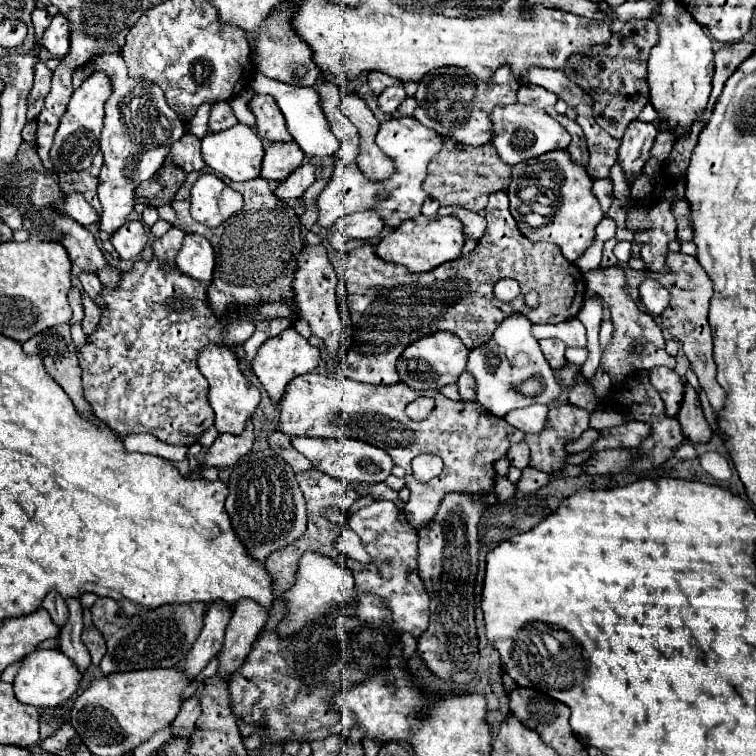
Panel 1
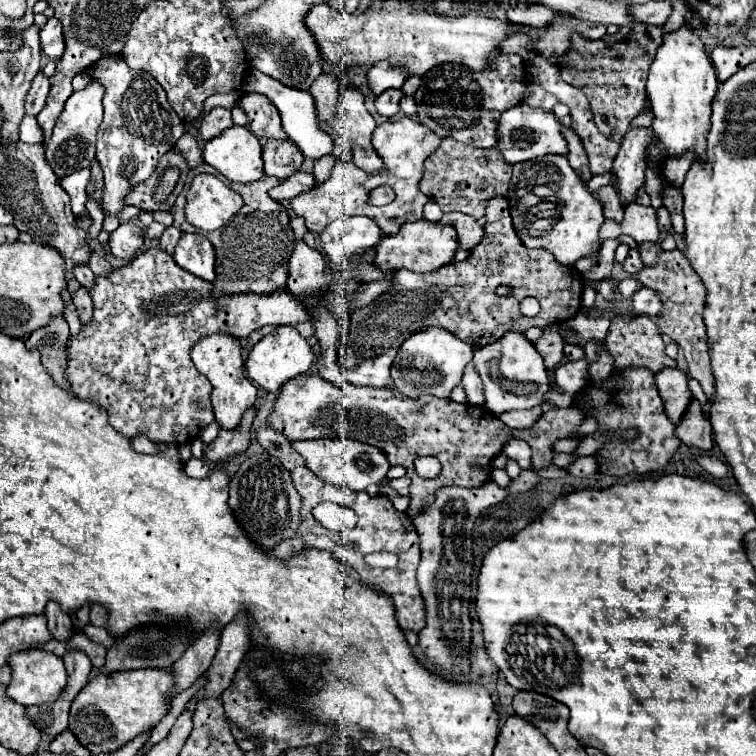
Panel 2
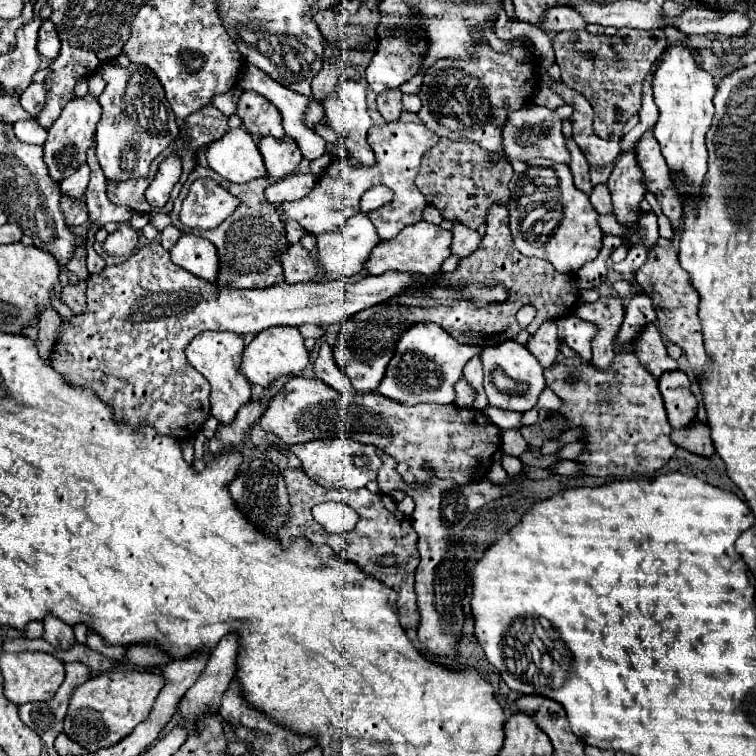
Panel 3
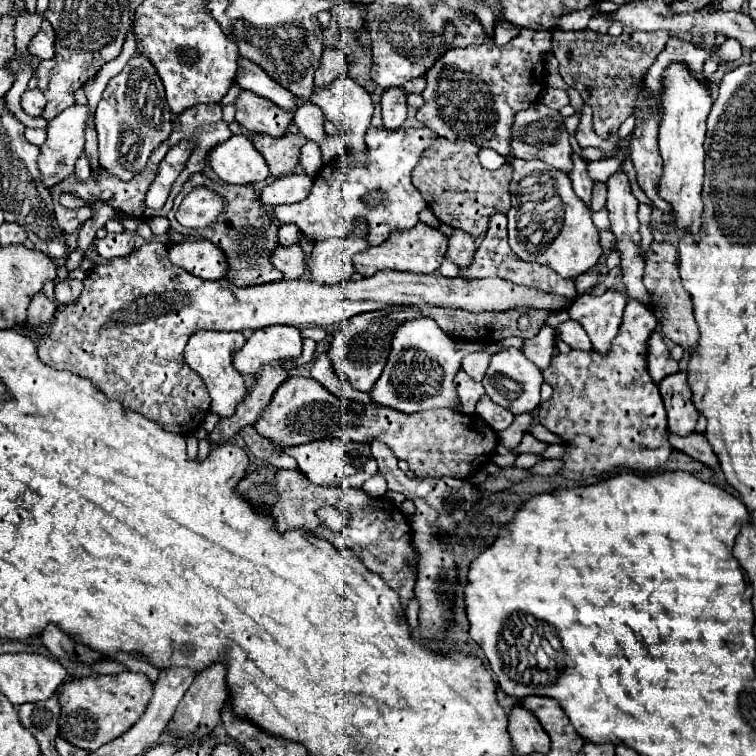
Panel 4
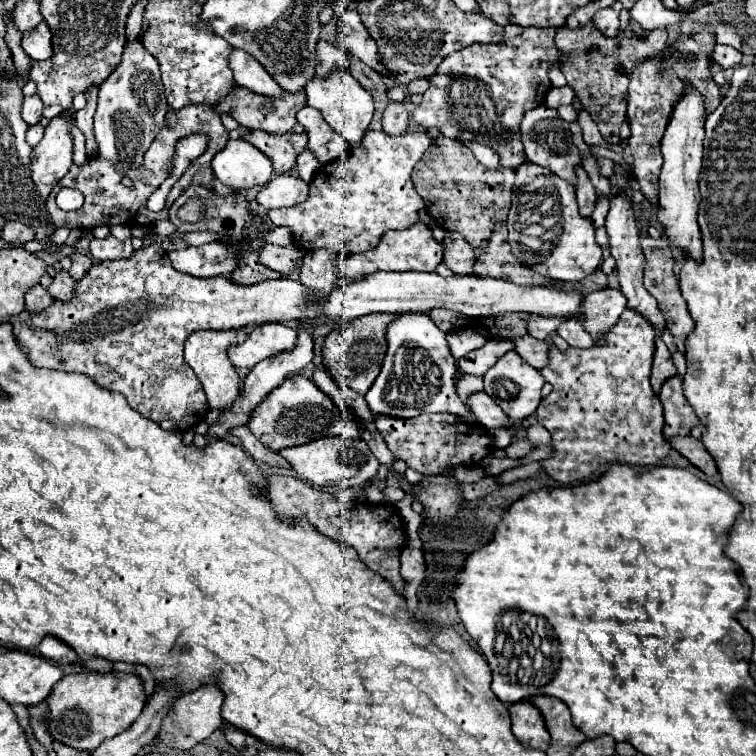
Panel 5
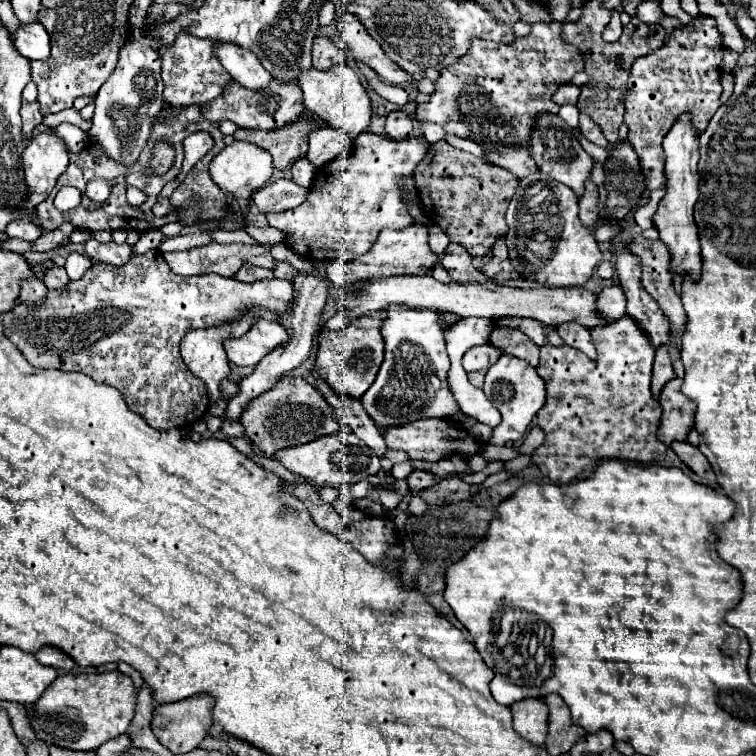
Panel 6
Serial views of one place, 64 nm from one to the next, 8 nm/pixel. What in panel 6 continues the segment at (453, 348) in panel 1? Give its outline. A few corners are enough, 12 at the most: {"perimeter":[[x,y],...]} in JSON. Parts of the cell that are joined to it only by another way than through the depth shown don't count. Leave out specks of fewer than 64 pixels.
{"perimeter":[[392,304],[360,398],[378,428],[456,412],[444,330]]}

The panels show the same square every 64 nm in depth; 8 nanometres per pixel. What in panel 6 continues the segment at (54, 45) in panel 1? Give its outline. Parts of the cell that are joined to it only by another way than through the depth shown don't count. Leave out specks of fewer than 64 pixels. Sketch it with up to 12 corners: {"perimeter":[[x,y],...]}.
{"perimeter":[[20,24],[14,48],[28,60],[50,56],[50,38],[42,24]]}

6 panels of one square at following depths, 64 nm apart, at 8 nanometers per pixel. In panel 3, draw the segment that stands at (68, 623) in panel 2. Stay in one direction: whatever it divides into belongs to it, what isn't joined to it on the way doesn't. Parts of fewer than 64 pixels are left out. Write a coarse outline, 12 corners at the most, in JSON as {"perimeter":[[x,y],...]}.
{"perimeter":[[44,618],[44,636],[54,648],[72,648],[74,630]]}

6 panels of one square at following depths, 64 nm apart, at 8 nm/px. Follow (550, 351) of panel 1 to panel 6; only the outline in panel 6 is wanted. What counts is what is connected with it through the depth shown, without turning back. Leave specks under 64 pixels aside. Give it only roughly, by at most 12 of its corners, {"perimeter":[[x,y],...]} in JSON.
{"perimeter":[[494,328],[488,340],[502,354],[538,364],[538,346],[520,330]]}

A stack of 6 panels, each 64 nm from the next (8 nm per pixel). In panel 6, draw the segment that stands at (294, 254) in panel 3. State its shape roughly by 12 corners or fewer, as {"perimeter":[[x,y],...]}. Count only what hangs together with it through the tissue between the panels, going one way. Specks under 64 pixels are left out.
{"perimeter":[[208,244],[164,252],[174,274],[232,278],[244,264],[274,268],[266,246]]}

